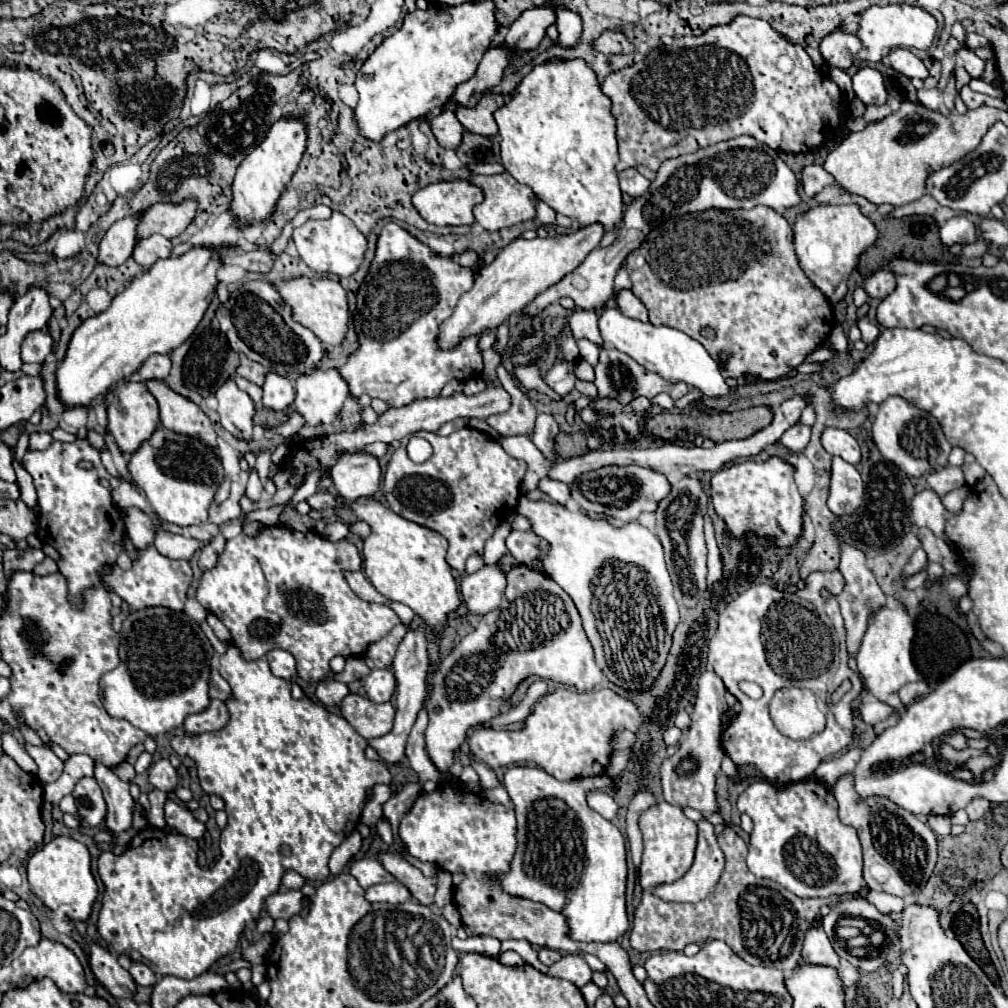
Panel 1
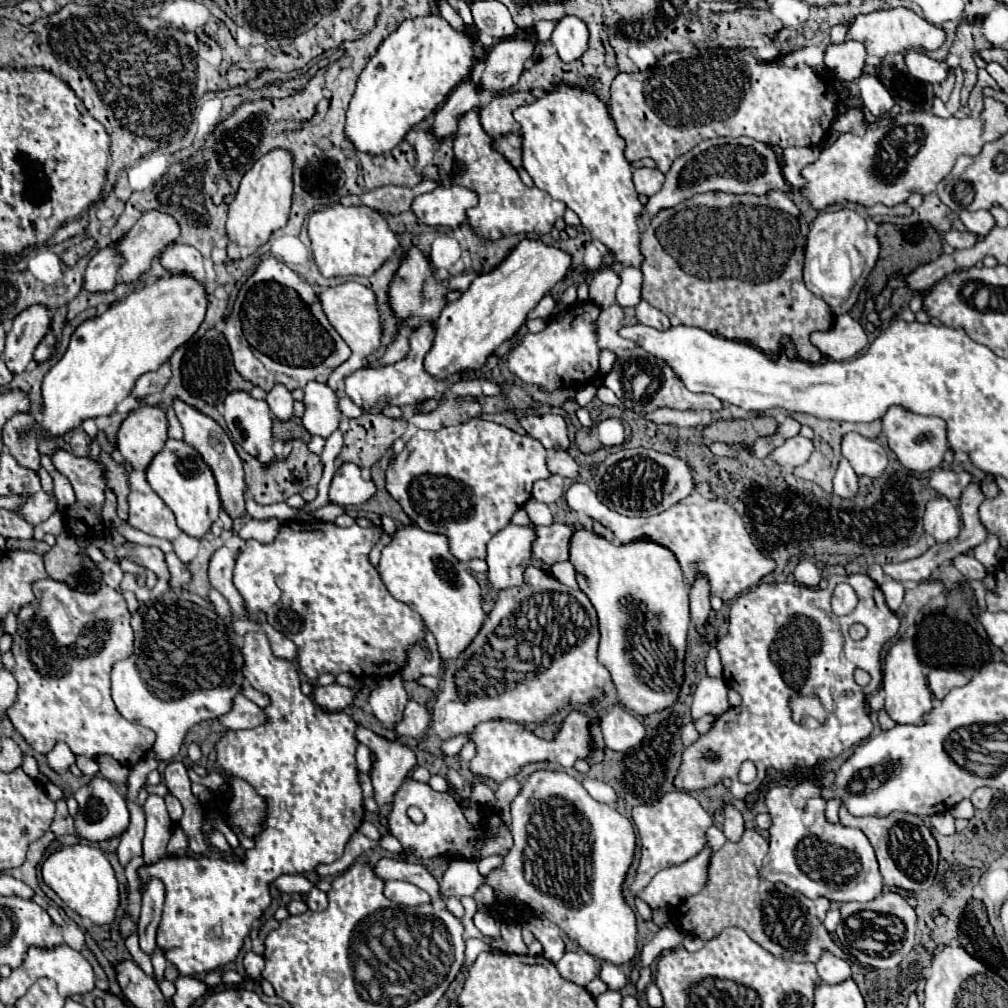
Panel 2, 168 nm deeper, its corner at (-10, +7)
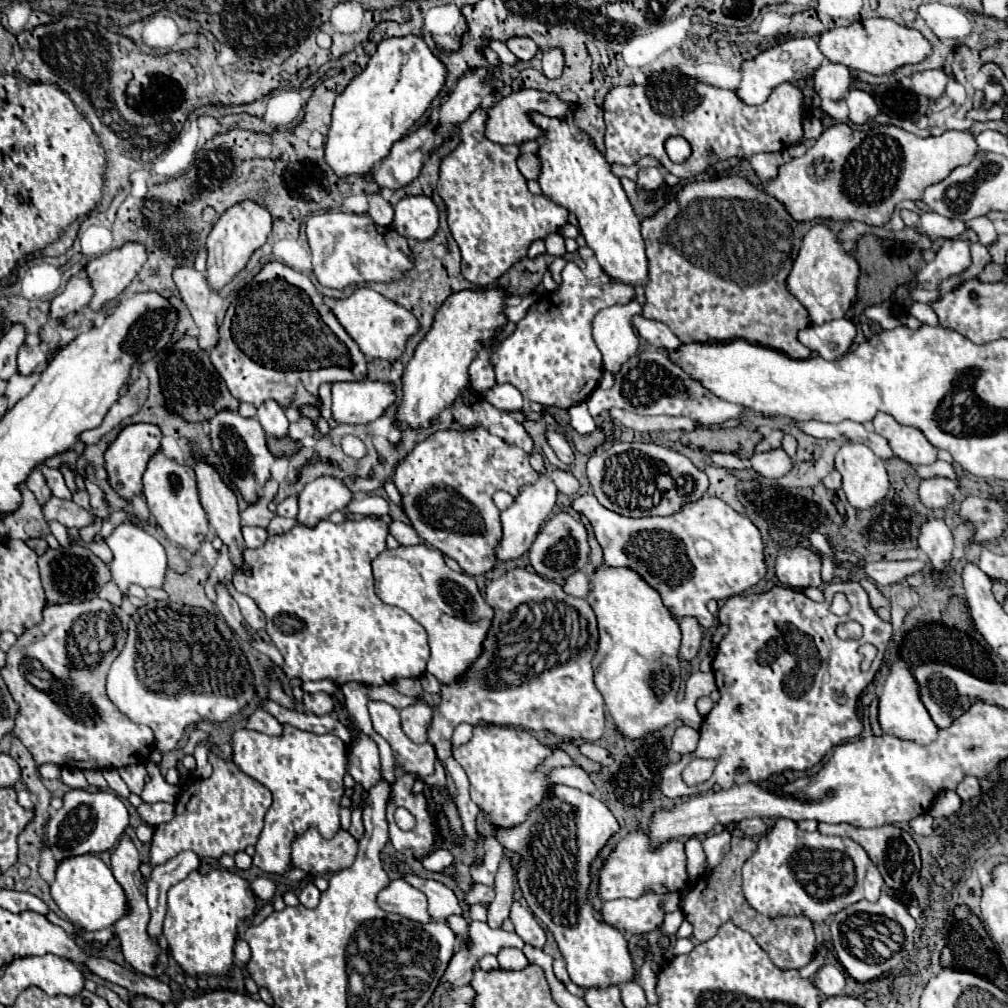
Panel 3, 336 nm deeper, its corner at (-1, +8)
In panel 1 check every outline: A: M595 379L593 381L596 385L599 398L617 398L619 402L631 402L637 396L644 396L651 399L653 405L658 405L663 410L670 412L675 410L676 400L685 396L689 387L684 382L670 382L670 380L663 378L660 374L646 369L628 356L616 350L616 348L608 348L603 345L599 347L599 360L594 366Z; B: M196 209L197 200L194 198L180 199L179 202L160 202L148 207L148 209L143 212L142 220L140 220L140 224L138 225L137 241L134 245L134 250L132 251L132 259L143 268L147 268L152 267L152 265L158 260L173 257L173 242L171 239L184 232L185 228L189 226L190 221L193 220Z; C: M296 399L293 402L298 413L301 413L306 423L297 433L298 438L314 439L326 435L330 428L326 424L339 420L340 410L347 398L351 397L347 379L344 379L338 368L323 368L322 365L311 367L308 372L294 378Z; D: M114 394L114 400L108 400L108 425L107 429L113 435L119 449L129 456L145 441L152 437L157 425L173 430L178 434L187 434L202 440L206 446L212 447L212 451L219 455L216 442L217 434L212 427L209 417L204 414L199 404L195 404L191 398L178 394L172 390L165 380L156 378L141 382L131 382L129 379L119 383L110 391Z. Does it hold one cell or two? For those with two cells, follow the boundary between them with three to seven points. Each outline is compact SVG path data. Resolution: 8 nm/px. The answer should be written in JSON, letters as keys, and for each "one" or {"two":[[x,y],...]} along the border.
{"A":{"two":[[651,399],[661,391],[665,391],[674,401]]},"B":{"two":[[137,239],[152,233],[161,233],[170,239]]},"C":"one","D":{"two":[[145,382],[147,389],[157,403],[158,420],[160,423]]}}

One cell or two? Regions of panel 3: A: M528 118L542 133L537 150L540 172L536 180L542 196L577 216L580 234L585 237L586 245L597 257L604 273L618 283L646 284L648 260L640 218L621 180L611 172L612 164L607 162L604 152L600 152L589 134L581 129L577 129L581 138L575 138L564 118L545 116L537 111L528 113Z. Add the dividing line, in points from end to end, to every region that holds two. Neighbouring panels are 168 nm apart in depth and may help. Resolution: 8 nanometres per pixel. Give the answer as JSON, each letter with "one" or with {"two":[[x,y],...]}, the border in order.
{"A":"one"}

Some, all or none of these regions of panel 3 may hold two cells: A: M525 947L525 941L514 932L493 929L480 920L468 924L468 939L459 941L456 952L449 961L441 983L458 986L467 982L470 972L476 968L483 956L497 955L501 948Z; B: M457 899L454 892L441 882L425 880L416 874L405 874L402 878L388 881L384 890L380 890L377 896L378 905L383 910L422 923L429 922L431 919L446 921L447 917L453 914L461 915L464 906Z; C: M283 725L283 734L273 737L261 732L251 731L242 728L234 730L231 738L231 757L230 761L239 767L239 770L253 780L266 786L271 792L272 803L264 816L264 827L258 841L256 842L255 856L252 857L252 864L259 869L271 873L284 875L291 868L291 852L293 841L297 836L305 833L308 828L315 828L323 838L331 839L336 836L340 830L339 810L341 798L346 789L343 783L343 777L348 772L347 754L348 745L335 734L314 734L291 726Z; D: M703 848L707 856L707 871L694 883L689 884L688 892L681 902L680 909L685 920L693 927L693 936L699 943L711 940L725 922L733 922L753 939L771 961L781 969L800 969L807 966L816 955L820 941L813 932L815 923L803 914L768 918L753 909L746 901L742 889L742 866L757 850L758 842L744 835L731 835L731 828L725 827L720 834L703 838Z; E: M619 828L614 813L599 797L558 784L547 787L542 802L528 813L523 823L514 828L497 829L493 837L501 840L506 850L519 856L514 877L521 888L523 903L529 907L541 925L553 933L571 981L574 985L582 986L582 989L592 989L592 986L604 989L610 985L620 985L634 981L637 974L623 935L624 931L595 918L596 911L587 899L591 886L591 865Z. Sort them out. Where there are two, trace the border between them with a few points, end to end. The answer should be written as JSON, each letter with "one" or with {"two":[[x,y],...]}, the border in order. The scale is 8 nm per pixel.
{"A":"one","B":{"two":[[402,877],[416,887],[427,899],[427,911],[431,918]]},"C":"one","D":{"two":[[732,836],[728,851],[706,873]]},"E":"one"}

